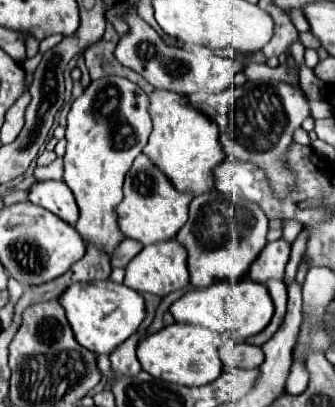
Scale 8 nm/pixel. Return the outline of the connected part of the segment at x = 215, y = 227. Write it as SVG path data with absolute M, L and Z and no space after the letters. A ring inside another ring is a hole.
M220 192L200 194L190 202L190 218L176 234L176 240L188 252L190 282L196 288L206 288L218 280L242 280L248 276L252 260L266 246L268 218L264 212L246 200L232 202Z

